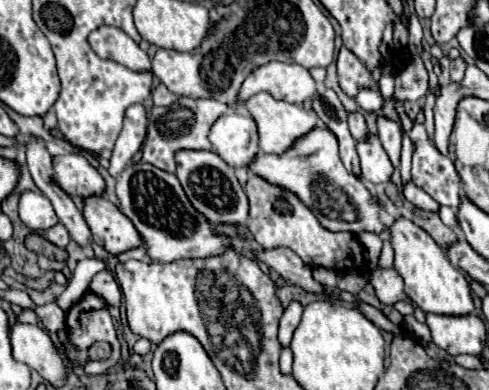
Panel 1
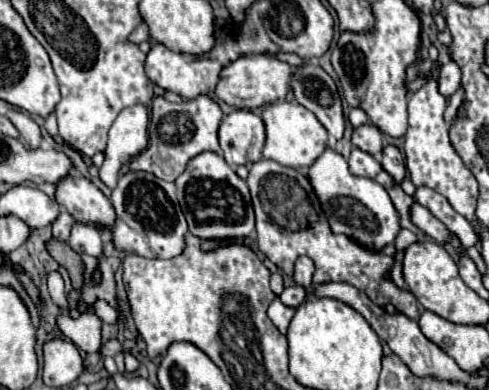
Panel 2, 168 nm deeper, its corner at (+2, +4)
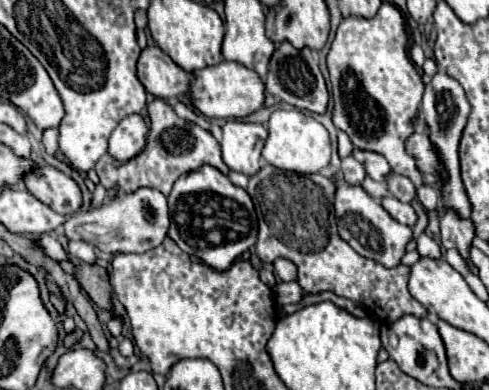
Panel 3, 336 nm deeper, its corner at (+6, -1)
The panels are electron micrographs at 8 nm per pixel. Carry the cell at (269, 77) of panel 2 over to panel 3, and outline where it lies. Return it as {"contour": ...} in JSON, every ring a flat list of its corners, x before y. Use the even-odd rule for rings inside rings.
{"contour":[[220,62,210,68,194,70,194,82,190,84,188,98,196,110,208,118,246,118,264,104,264,82,260,76,236,62]]}

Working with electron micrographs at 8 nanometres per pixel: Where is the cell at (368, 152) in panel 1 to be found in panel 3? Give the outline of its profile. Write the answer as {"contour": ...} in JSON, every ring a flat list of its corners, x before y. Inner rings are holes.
{"contour":[[348,156,342,160,342,170,344,170,344,178,348,184,352,186,360,186,362,180,366,178,366,170,364,166,354,158,354,156]]}

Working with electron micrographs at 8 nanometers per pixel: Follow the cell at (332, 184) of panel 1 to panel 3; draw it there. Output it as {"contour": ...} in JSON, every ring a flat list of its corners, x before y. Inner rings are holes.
{"contour":[[344,180,336,182,336,218,338,218,338,232,340,236,364,258,380,262,386,268,394,268,400,264,402,256,406,254,406,244,412,240,412,228,406,224,396,222,380,202,372,200,360,186,350,186]]}

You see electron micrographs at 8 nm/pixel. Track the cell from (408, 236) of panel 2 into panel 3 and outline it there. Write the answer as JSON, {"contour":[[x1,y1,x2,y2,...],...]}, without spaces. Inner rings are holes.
{"contour":[[422,234,418,240,416,240,416,244,418,244,418,252,420,252,420,256,426,256,426,258,432,258,432,260,438,260,438,258,442,258,442,252,440,252,440,246,432,240,432,238,428,238,426,234]]}

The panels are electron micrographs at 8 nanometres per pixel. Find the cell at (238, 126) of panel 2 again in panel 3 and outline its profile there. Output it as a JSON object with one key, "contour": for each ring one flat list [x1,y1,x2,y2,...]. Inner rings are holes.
{"contour":[[228,120,222,126,222,158,228,168,254,176,262,168,260,152,268,130,262,124,250,124,242,120]]}

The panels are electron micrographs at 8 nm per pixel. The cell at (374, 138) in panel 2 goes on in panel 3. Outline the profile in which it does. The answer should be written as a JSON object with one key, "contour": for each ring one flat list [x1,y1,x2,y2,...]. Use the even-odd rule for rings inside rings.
{"contour":[[354,150,354,158,364,164,368,176,376,182,386,180,386,176,390,174,390,164,386,164,386,158,376,154,376,152,366,152,366,150]]}

